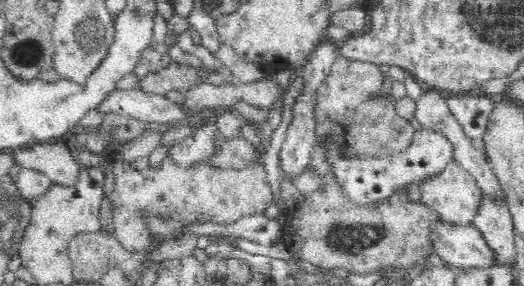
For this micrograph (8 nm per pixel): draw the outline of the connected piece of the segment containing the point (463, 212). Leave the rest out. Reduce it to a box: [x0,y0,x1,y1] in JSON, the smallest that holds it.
[419,160,481,225]

